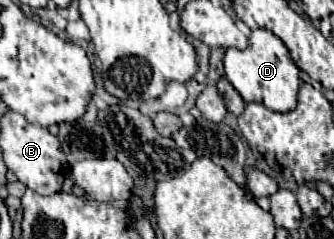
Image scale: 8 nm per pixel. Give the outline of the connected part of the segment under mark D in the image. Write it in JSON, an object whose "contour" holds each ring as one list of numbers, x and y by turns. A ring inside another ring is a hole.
{"contour":[[257,28,249,38,245,50,227,48,225,50,225,76,235,86,245,102,259,102,273,112,291,112,297,106,297,90,301,84,299,68,291,60,287,46,269,30]]}

